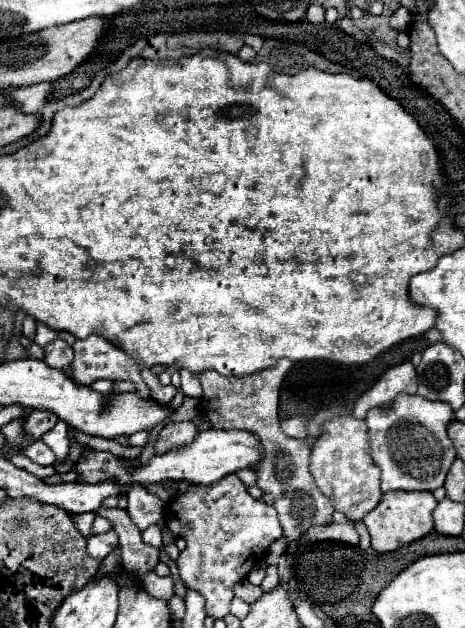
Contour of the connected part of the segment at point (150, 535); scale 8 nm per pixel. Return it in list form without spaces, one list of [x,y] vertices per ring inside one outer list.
[[[163,522],[153,524],[151,528],[147,528],[147,530],[142,532],[143,541],[151,544],[151,546],[161,548],[161,528],[163,528]]]

